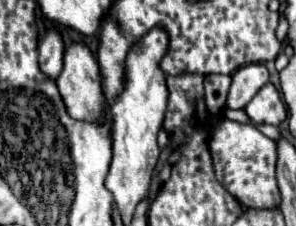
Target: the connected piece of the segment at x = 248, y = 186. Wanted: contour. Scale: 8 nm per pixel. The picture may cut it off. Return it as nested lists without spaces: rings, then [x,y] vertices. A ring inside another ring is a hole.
[[[220,119],[210,135],[210,153],[214,159],[216,179],[242,205],[264,209],[280,205],[280,191],[276,185],[276,143],[262,135],[256,127]]]

